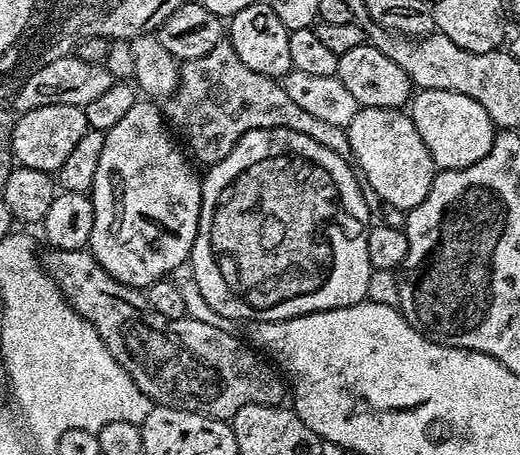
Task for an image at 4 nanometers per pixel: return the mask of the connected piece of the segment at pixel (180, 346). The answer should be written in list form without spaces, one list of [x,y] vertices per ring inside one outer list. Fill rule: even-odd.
[[[47,249],[47,254],[41,255],[42,265],[46,267],[46,271],[53,278],[54,282],[61,287],[66,299],[70,301],[71,306],[81,318],[87,318],[96,328],[96,332],[104,340],[104,344],[108,348],[108,352],[112,352],[112,356],[127,370],[132,376],[132,380],[136,384],[136,388],[140,388],[140,392],[144,392],[150,397],[151,403],[160,406],[179,406],[181,410],[194,410],[197,414],[206,414],[210,418],[220,418],[223,420],[233,419],[236,412],[240,412],[240,408],[244,408],[248,404],[260,404],[261,406],[281,406],[287,401],[288,386],[284,381],[283,375],[261,353],[255,352],[241,337],[238,338],[234,332],[230,330],[221,330],[220,328],[212,328],[212,324],[200,324],[200,320],[192,317],[169,318],[168,316],[160,316],[160,312],[151,310],[149,306],[141,301],[129,302],[128,299],[122,298],[124,287],[121,282],[112,278],[108,272],[104,272],[104,268],[94,259],[94,255],[89,249],[84,250],[55,250]]]

